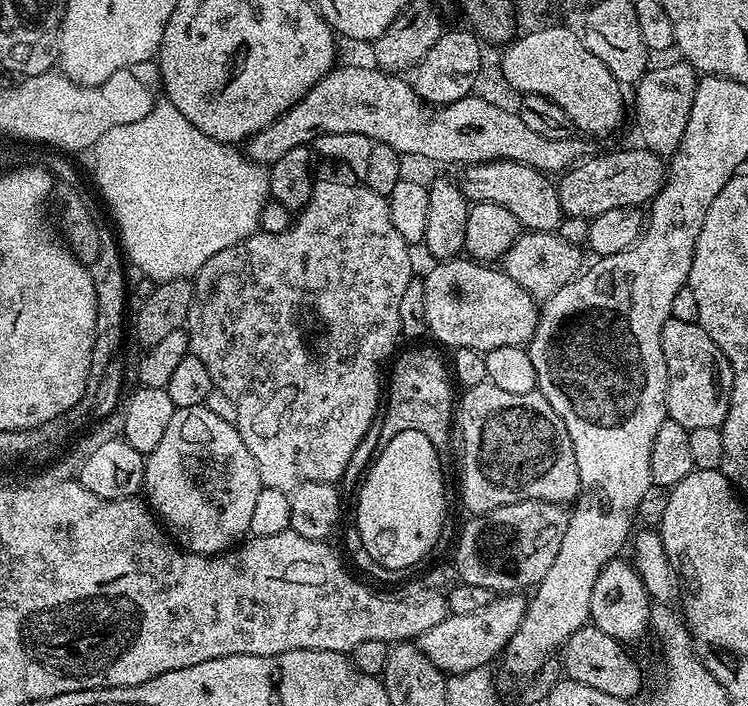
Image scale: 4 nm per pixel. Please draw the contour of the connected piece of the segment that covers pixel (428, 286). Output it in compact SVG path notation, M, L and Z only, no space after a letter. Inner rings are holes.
M471 258L441 260L431 266L428 276L423 277L426 322L437 345L485 353L498 346L524 346L532 339L540 321L537 297L522 290L499 267L485 266Z

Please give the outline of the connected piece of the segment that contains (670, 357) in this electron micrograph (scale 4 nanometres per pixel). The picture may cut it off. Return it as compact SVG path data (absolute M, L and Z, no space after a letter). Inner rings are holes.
M669 319L662 326L662 354L666 358L666 406L668 419L688 430L705 426L720 428L732 397L732 367L699 323Z

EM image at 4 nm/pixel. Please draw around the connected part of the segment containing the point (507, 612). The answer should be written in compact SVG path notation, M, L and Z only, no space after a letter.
M500 594L488 606L474 611L472 614L449 614L438 626L430 626L430 630L418 637L418 647L438 670L448 676L457 676L466 670L483 668L491 665L492 659L499 657L505 646L514 638L518 626L528 608L528 600L520 594Z

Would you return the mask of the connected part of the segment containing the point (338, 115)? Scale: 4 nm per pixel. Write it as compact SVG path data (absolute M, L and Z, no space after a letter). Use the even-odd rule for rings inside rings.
M352 64L349 68L340 67L333 67L332 71L324 75L297 104L290 106L290 110L286 110L278 119L270 122L270 126L258 130L258 134L254 134L246 142L246 155L249 160L253 160L255 164L271 166L278 162L278 158L282 158L282 154L286 154L286 150L311 145L322 134L366 134L366 138L378 144L385 143L405 157L421 156L424 160L441 160L444 164L467 166L485 164L491 160L509 160L522 162L545 174L563 174L585 155L579 139L542 138L542 134L530 130L530 126L526 126L526 122L522 122L522 118L515 111L492 105L477 94L433 110L416 95L415 88L403 75L381 72L375 66L359 68L358 65Z

